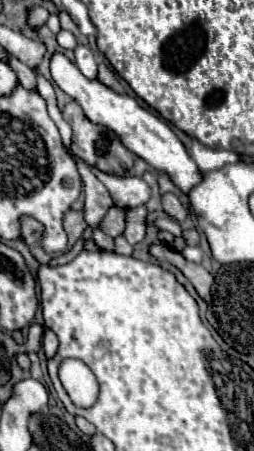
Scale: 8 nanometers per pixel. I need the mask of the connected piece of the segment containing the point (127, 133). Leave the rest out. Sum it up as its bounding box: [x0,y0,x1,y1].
[50,53,202,195]

